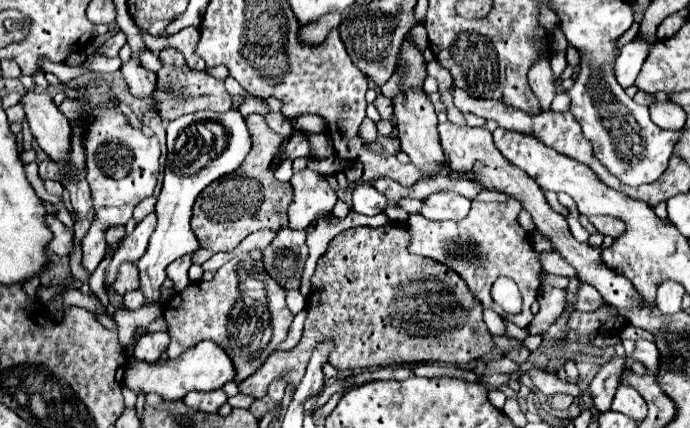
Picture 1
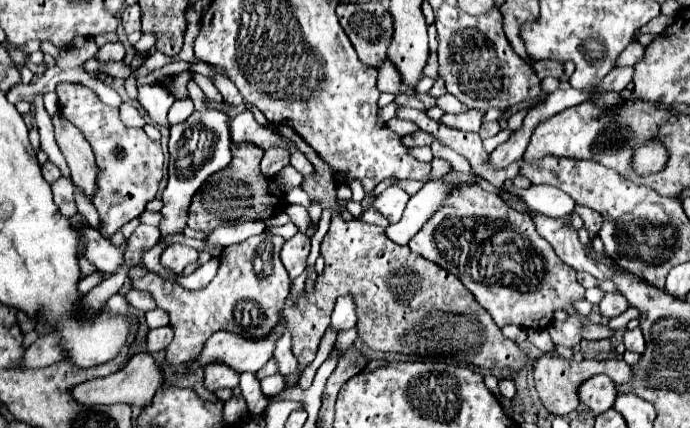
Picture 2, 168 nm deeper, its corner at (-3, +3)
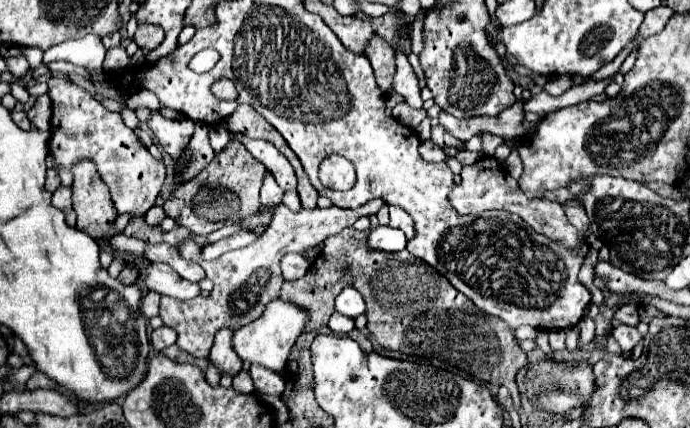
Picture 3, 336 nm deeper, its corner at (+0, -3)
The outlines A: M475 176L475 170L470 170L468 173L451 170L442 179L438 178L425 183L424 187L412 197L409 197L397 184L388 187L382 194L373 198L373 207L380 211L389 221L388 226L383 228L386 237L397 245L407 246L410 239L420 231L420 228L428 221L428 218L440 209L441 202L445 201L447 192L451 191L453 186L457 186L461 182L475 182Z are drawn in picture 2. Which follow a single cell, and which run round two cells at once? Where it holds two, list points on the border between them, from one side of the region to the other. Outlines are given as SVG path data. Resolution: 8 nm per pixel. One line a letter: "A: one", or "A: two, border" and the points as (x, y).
A: two, border (409, 197), (399, 219), (389, 224)

